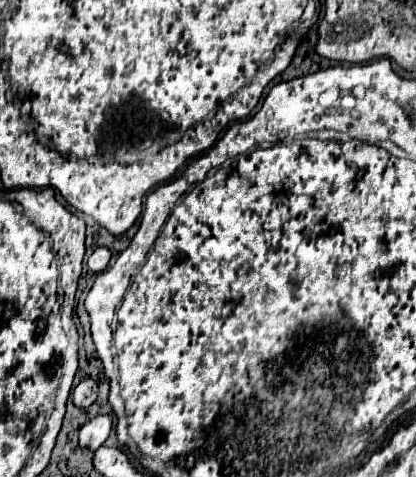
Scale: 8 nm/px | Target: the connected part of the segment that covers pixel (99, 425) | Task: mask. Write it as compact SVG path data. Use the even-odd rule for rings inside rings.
M97 416L79 430L79 446L87 450L97 450L107 440L109 432L111 432L111 418Z

